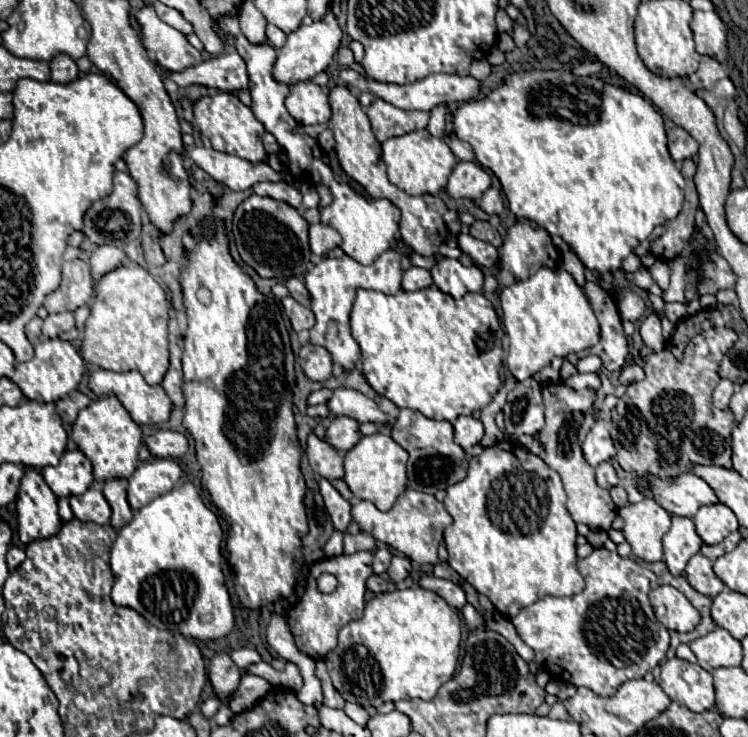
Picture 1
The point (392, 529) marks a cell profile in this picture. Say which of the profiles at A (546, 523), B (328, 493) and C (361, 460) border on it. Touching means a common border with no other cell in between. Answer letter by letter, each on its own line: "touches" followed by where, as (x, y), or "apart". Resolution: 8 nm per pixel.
A: touches (449, 515)
B: touches (350, 511)
C: touches (375, 504)

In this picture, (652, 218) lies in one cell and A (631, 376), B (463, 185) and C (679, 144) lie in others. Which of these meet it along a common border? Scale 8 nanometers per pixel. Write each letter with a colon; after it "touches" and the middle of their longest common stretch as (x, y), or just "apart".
A: apart
B: touches (481, 164)
C: touches (668, 149)

